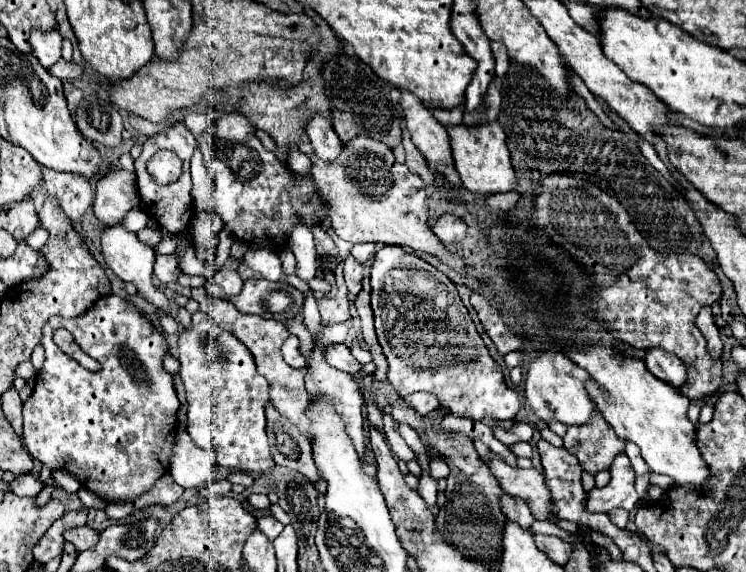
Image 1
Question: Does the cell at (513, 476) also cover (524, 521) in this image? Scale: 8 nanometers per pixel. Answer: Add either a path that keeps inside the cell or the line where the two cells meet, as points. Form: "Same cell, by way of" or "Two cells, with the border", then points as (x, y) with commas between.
Two cells, with the border (504, 492), (524, 499), (531, 508), (531, 513), (536, 520)

